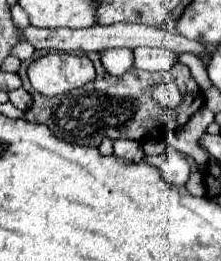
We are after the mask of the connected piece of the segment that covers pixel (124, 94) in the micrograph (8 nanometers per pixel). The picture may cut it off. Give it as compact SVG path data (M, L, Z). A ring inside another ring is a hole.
M87 56L97 70L97 78L95 82L91 82L89 86L83 86L79 90L73 90L69 94L61 94L61 96L41 96L37 90L31 88L29 78L27 78L27 68L31 64L31 60L25 60L21 64L19 76L23 80L23 88L33 96L33 106L25 112L29 122L37 122L37 124L45 124L49 126L49 130L65 140L65 142L73 142L73 144L81 144L81 146L99 146L103 138L129 138L129 140L137 140L137 142L145 142L151 140L155 136L155 128L163 126L169 122L169 112L163 110L155 100L151 100L147 88L149 86L157 86L163 82L161 74L151 74L151 72L143 72L137 68L131 68L129 72L125 72L123 76L111 76L105 72L105 68L99 62L99 56Z

